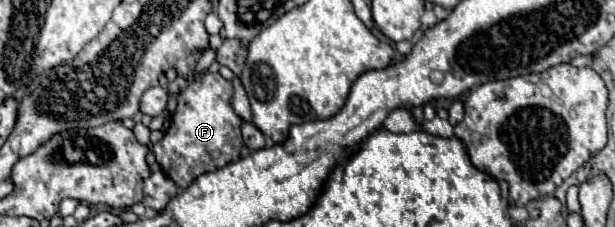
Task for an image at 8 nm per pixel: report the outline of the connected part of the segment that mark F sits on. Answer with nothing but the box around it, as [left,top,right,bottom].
[154,73,244,187]

